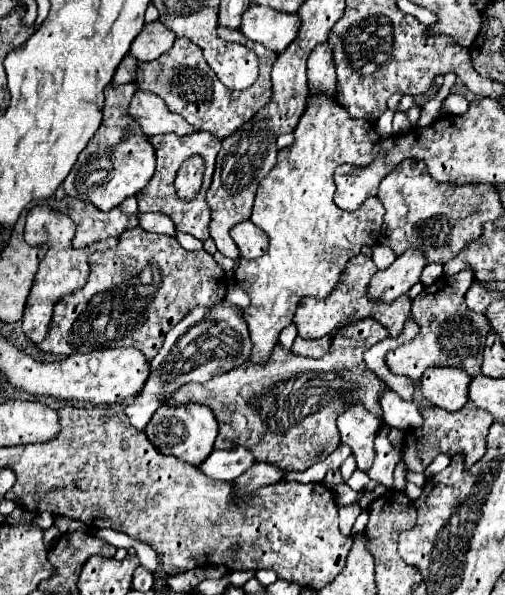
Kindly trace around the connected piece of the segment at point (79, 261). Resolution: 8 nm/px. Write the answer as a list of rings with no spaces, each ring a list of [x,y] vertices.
[[[35,206],[27,214],[24,239],[29,245],[47,244],[47,254],[39,264],[39,270],[35,274],[27,306],[25,306],[25,316],[23,316],[23,332],[37,344],[47,336],[47,328],[53,316],[53,306],[69,292],[75,292],[85,286],[87,276],[89,276],[89,264],[87,258],[95,250],[107,250],[116,248],[117,238],[101,240],[97,244],[85,246],[85,248],[73,248],[71,240],[75,233],[75,223],[63,212],[51,208],[51,206]]]

